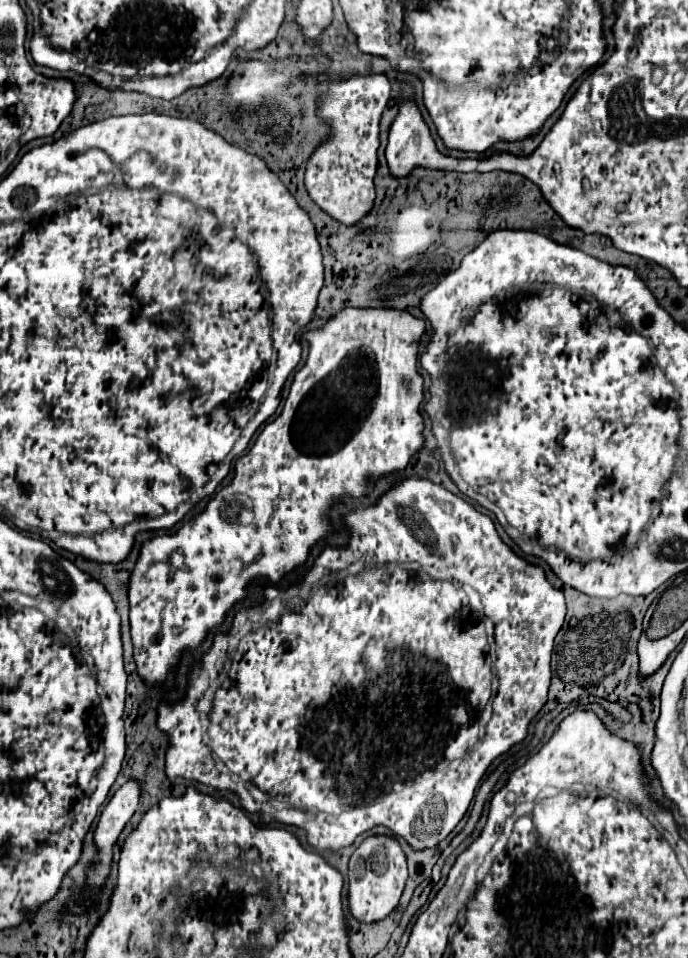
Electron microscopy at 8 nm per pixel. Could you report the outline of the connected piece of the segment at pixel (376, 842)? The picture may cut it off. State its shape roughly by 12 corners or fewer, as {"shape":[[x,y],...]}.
{"shape":[[371,836],[349,860],[347,902],[365,924],[399,904],[399,842]]}

